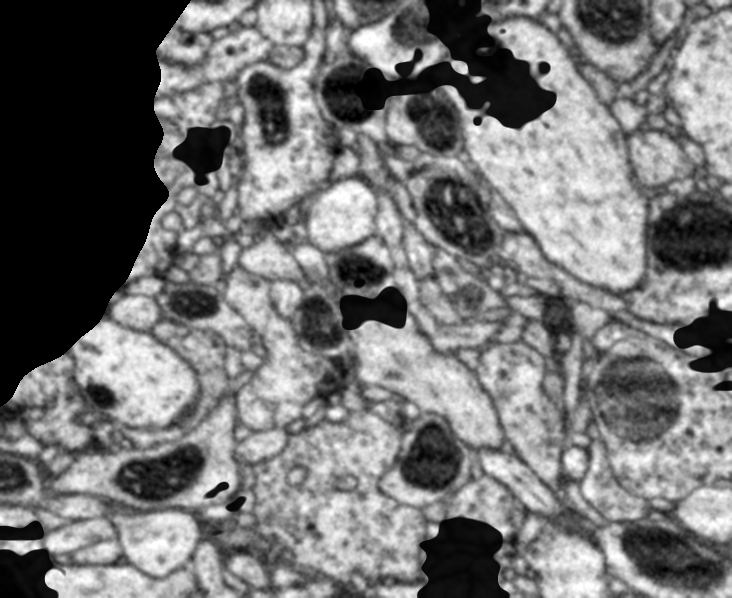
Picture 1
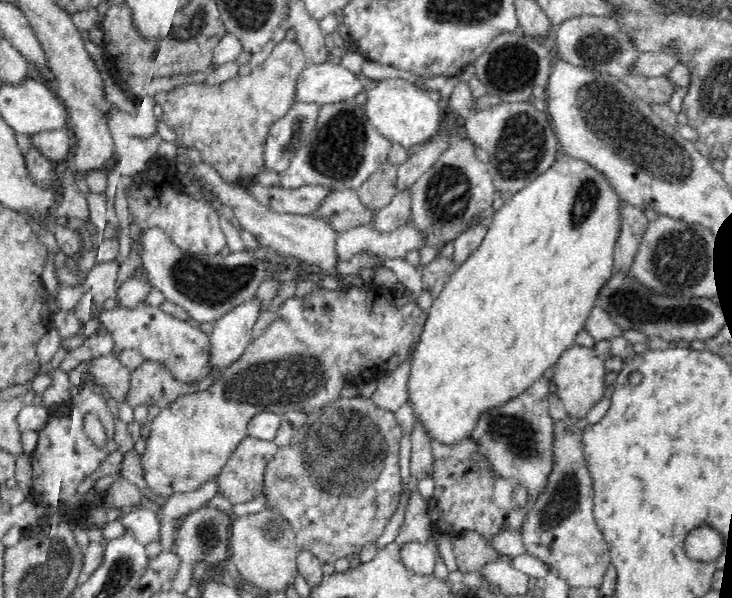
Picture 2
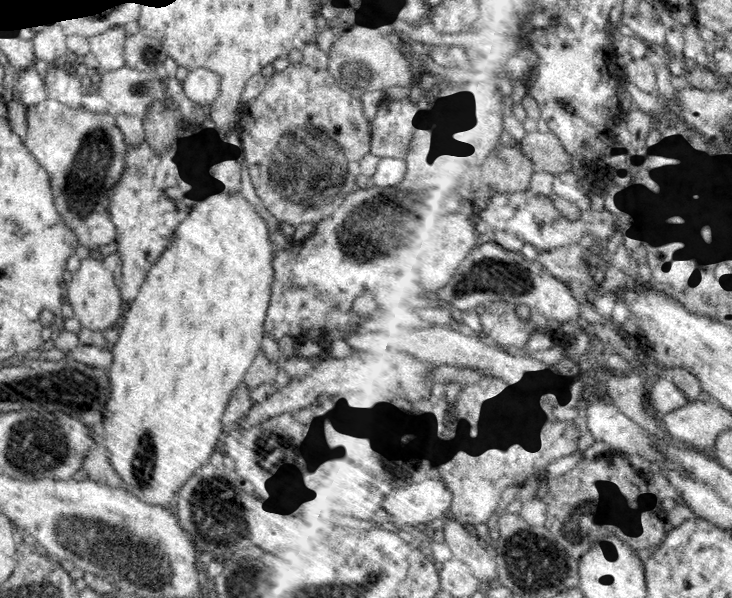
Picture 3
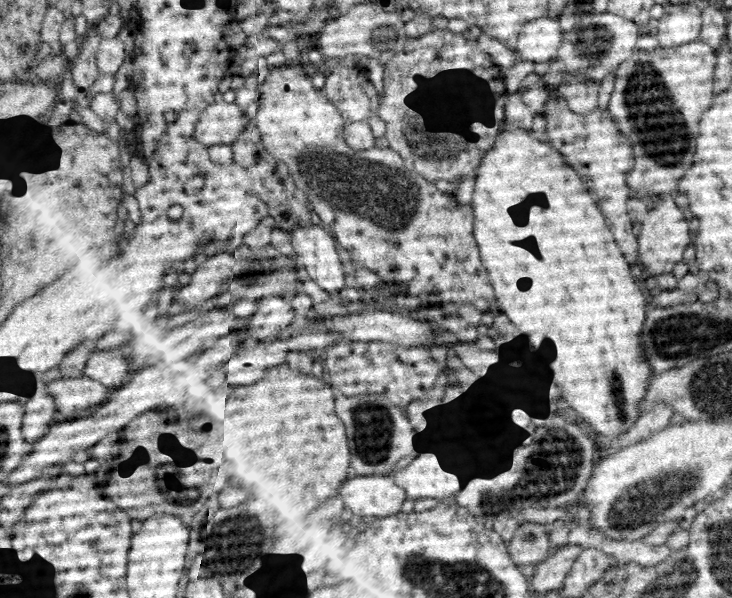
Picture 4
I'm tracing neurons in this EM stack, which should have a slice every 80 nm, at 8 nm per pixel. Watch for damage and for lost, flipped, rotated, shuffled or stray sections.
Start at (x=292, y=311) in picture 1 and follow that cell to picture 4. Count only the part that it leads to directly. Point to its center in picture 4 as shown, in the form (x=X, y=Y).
(x=372, y=497)

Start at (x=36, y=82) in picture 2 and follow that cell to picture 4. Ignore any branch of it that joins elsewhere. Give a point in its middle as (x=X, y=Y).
(x=74, y=394)

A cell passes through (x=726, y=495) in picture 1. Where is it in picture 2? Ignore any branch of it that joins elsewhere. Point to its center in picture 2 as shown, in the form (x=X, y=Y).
(x=263, y=548)

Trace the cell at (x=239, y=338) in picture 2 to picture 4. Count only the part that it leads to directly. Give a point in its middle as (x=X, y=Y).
(x=316, y=249)

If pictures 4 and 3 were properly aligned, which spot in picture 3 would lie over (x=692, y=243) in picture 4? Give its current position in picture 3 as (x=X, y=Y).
(x=63, y=300)

